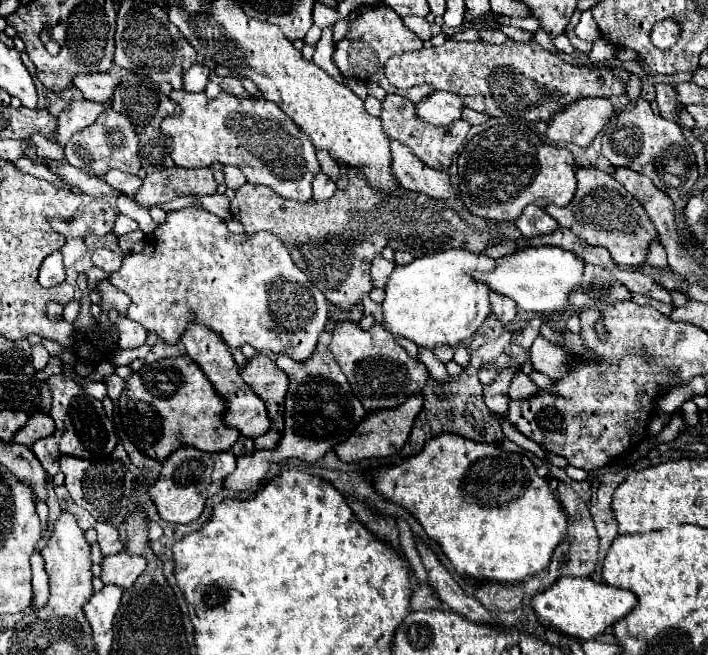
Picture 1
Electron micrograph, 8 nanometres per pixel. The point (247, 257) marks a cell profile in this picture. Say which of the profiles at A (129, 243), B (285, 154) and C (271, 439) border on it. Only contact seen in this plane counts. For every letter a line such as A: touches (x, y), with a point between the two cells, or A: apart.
A: touches (143, 248)
B: apart
C: touches (264, 352)

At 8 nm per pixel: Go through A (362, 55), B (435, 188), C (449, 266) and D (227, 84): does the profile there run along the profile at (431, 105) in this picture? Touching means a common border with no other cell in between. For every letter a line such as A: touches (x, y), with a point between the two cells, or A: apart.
A: touches (422, 97)
B: apart
C: apart
D: apart

